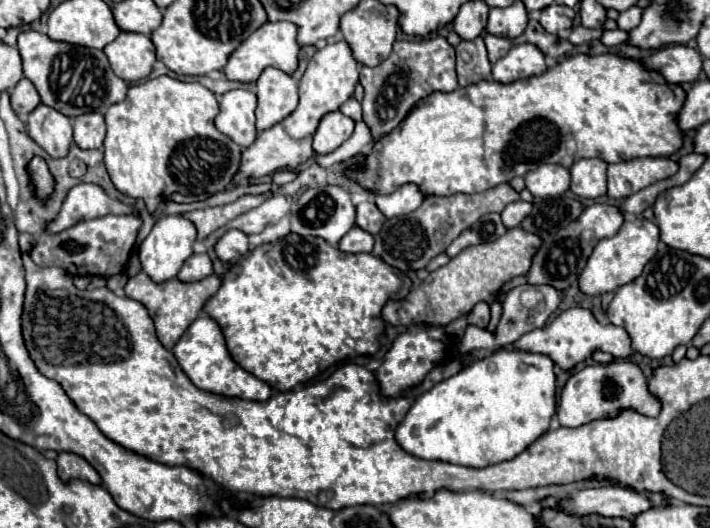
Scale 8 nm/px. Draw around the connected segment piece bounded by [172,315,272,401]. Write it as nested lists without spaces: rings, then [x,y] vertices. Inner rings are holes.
[[[200,315],[180,337],[180,341],[172,349],[176,361],[180,363],[182,371],[188,375],[188,379],[204,391],[226,395],[226,397],[238,397],[238,399],[252,399],[252,401],[266,401],[272,395],[272,389],[268,383],[256,379],[252,373],[244,371],[234,359],[228,355],[224,337],[220,335],[220,327],[208,319],[208,315]]]

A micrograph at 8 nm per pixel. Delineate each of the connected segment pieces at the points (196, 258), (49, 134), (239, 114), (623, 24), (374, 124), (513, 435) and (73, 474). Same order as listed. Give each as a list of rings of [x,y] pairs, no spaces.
[[[192,255],[184,261],[178,279],[184,283],[192,283],[192,281],[200,281],[204,277],[212,275],[212,261],[208,255]]]
[[[38,105],[28,115],[26,131],[50,157],[64,157],[72,145],[70,119],[48,105]]]
[[[234,89],[222,95],[220,113],[214,119],[214,125],[220,133],[230,137],[240,147],[248,147],[256,139],[254,125],[256,95],[246,89]]]
[[[634,5],[634,7],[630,7],[630,9],[626,9],[626,11],[620,13],[618,27],[624,29],[624,31],[630,31],[630,29],[634,29],[640,23],[640,19],[642,19],[642,9]]]
[[[442,35],[422,41],[396,41],[390,57],[380,65],[360,67],[360,83],[366,91],[362,101],[364,121],[372,129],[372,139],[380,139],[380,135],[392,131],[404,119],[404,115],[408,115],[418,99],[430,95],[432,91],[454,91],[458,87],[454,71],[454,47]]]
[[[498,349],[486,359],[474,361],[460,373],[436,383],[412,403],[410,411],[394,429],[396,443],[410,455],[428,461],[448,461],[464,467],[488,467],[514,459],[524,447],[532,445],[550,425],[556,413],[556,375],[554,363],[546,355]]]
[[[62,451],[60,455],[58,455],[58,459],[56,459],[56,463],[58,463],[58,475],[60,475],[60,479],[64,479],[64,481],[68,481],[68,479],[82,479],[82,481],[88,481],[88,483],[92,483],[92,485],[100,485],[102,481],[100,481],[100,475],[96,473],[96,469],[84,459],[84,457],[80,457],[80,455],[76,455],[76,453],[66,453],[66,451]]]

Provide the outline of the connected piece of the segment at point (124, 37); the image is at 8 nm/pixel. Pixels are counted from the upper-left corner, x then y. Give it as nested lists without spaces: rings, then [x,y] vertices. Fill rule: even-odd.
[[[122,31],[102,51],[106,53],[112,71],[128,83],[146,79],[156,61],[152,41],[148,35],[142,35],[142,33]]]

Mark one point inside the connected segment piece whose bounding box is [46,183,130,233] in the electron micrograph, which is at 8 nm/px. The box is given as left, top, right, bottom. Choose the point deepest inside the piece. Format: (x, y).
(84, 201)

